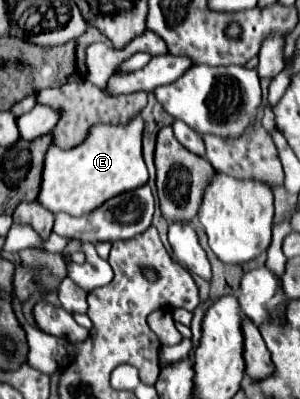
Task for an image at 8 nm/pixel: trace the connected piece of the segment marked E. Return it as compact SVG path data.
M135 115L123 125L99 123L97 127L91 127L85 141L73 149L65 151L51 145L45 157L43 183L37 201L53 213L67 211L73 215L83 215L123 191L145 185L147 167L141 155L141 135L143 119L141 115Z

